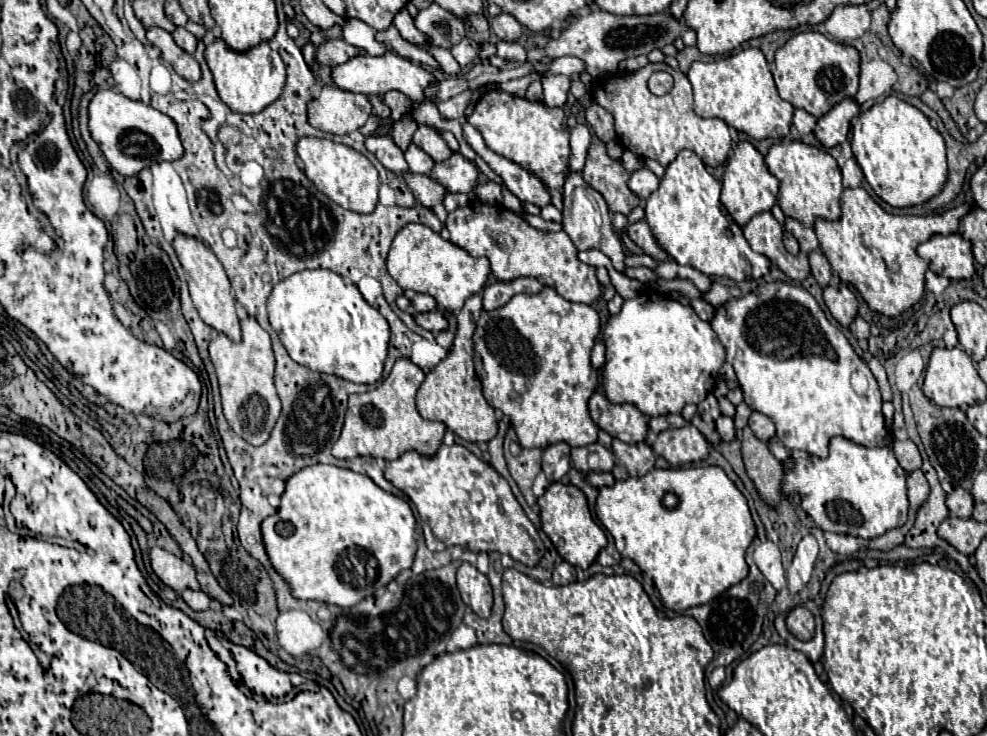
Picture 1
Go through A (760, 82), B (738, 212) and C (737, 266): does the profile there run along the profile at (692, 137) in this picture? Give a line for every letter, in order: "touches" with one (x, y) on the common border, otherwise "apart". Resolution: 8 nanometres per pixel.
A: touches (695, 111)
B: touches (728, 154)
C: touches (695, 154)

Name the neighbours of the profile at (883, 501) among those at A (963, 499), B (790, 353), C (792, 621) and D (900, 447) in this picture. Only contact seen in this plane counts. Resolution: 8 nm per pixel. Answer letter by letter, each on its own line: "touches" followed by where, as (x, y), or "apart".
A: apart
B: touches (846, 439)
C: apart
D: touches (897, 460)

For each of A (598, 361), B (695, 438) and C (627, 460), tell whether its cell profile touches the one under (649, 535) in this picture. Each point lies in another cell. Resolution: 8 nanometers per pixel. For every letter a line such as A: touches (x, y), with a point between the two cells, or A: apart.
A: apart
B: touches (684, 465)
C: touches (641, 476)

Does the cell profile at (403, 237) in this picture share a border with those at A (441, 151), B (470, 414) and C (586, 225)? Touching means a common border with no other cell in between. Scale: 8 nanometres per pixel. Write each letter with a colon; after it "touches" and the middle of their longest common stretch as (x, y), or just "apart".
A: apart
B: touches (465, 301)
C: apart

